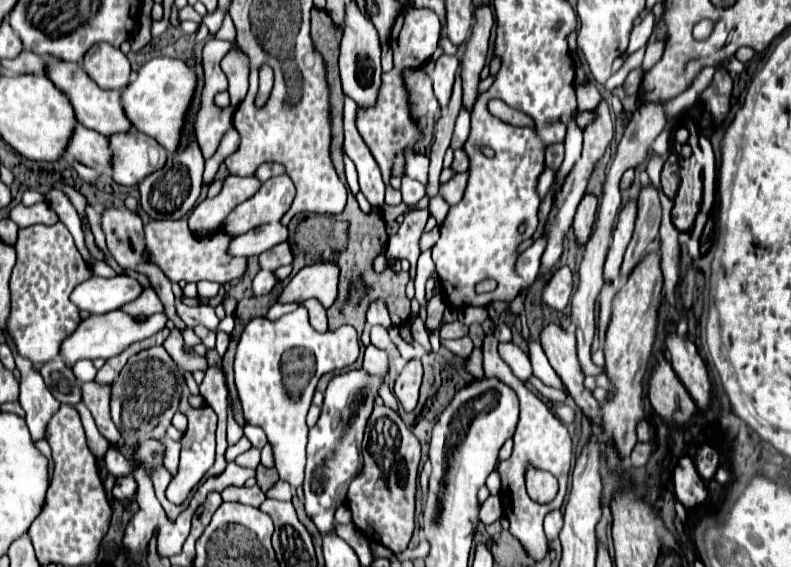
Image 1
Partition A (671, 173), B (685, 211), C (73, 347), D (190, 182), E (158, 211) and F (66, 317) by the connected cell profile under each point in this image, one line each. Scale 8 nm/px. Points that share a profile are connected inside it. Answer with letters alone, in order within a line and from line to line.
A
B
C
D E
F

